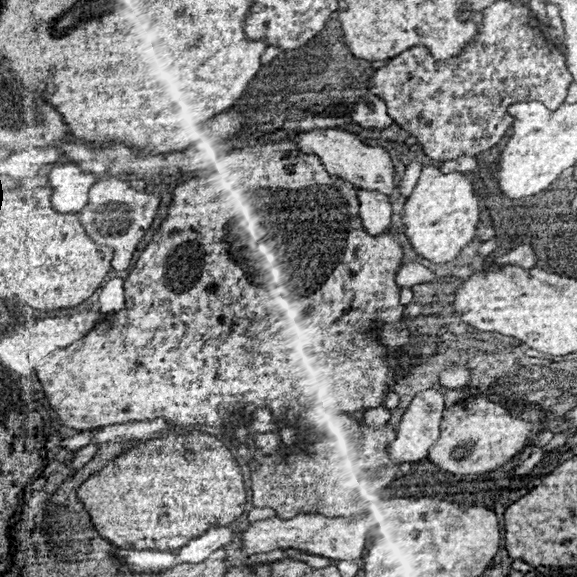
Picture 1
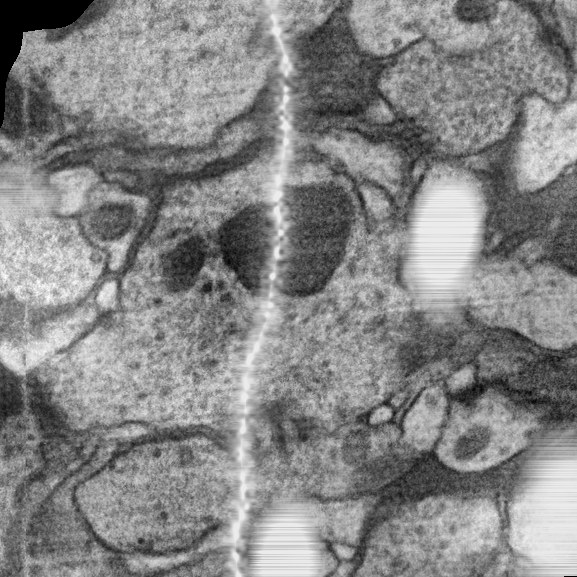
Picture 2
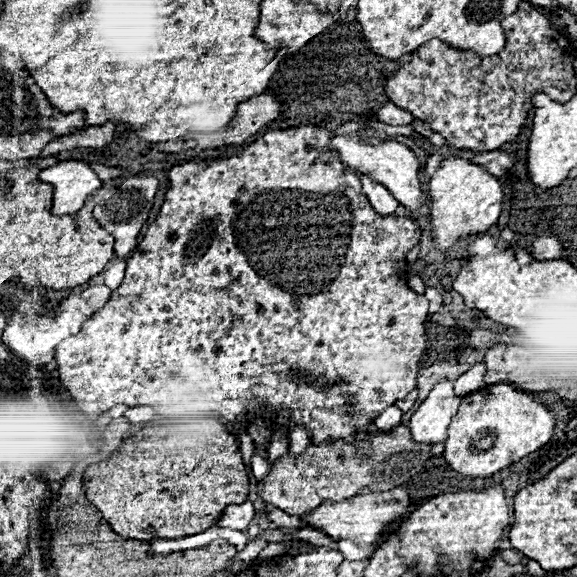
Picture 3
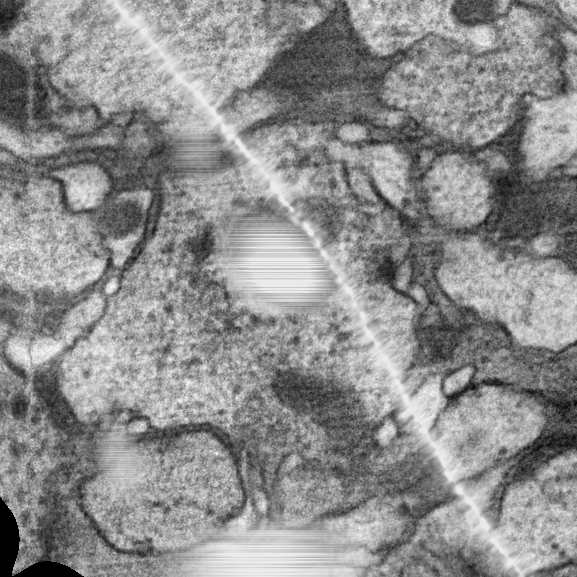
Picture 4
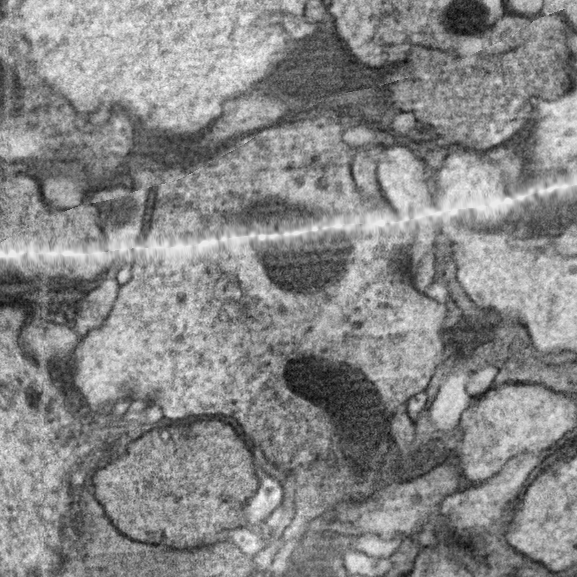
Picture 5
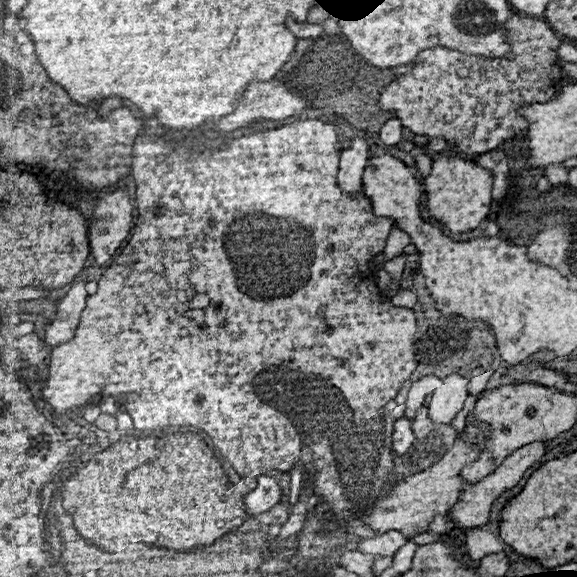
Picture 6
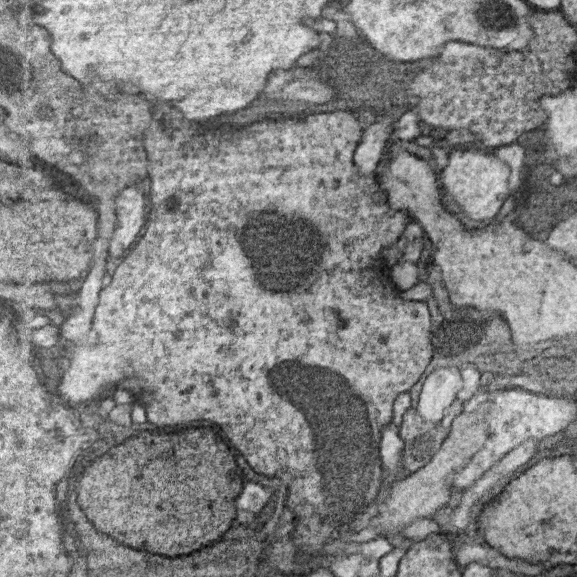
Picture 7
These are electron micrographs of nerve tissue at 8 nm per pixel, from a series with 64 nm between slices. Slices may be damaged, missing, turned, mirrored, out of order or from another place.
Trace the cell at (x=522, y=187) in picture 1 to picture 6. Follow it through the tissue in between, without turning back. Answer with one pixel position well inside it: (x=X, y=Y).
(x=564, y=128)

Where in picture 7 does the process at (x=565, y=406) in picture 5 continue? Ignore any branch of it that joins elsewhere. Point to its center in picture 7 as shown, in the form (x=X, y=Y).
(x=516, y=415)

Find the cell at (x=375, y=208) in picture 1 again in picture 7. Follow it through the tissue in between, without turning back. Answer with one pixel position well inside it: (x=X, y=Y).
(x=371, y=149)

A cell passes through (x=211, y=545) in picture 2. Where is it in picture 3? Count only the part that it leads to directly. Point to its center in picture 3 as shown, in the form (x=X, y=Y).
(x=238, y=517)

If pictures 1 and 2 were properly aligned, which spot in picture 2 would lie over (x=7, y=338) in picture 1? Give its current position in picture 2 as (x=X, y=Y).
(x=4, y=340)

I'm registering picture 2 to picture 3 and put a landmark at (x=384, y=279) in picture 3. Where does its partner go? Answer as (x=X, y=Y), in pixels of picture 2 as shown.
(x=376, y=277)

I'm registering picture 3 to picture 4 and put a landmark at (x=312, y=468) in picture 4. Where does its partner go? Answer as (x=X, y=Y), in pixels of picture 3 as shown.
(x=316, y=455)

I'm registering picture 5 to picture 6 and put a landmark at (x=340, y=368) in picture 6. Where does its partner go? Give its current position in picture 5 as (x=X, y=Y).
(x=372, y=357)

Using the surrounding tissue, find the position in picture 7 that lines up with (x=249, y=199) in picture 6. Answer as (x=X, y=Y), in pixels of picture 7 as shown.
(x=263, y=193)

